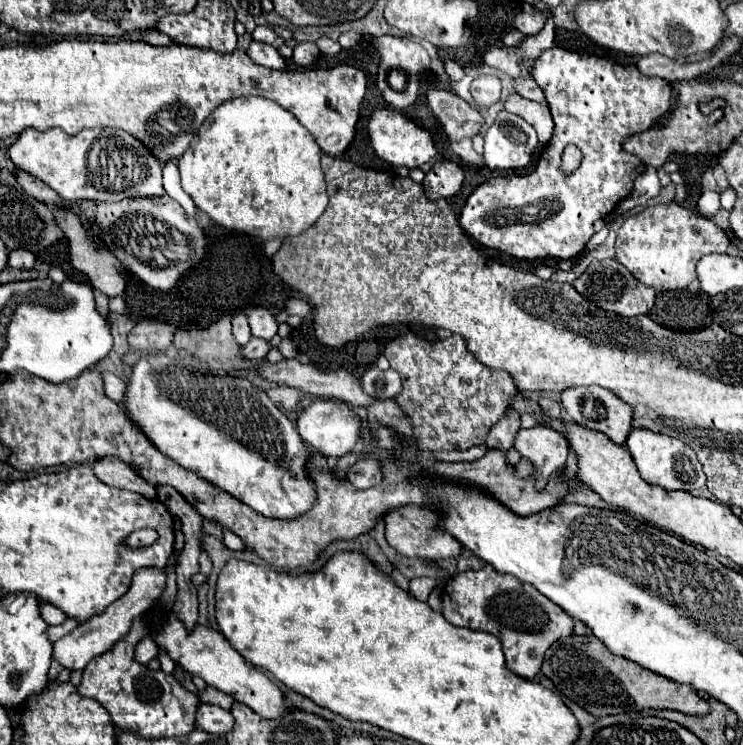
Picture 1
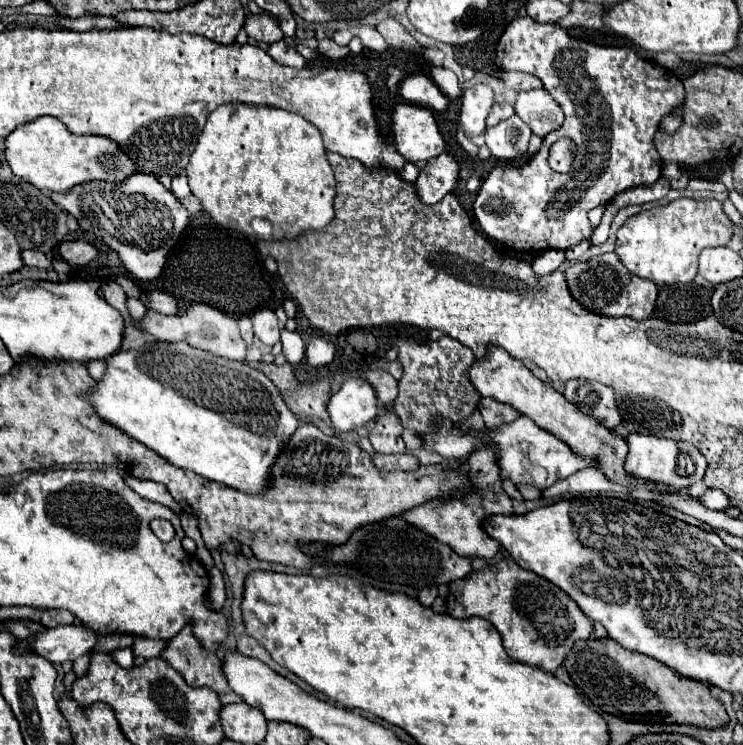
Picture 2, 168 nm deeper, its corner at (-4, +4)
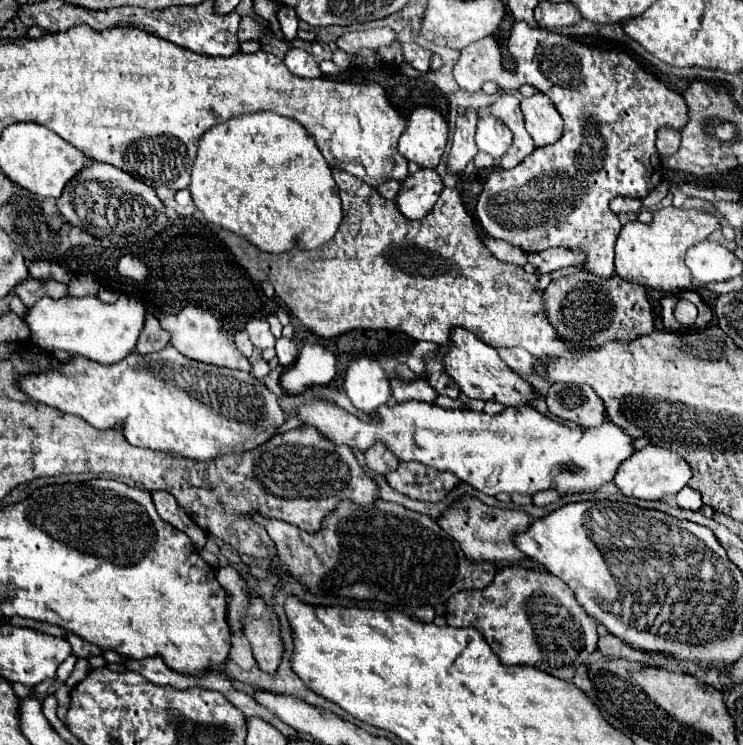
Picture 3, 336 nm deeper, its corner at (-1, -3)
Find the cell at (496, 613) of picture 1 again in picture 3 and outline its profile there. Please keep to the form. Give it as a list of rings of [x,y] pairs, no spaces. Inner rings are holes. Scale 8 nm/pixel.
[[[504,565],[496,571],[494,581],[486,589],[458,591],[452,595],[446,603],[446,621],[452,627],[478,629],[504,665],[530,665],[564,681],[574,677],[576,667],[596,651],[598,643],[596,621],[582,613],[582,607],[574,599],[572,591],[562,583],[562,579],[526,565]]]

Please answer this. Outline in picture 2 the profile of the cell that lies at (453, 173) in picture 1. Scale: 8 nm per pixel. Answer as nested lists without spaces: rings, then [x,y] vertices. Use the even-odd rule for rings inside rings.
[[[441,154],[437,158],[431,158],[427,166],[421,168],[415,182],[415,192],[421,202],[435,204],[453,190],[453,186],[457,184],[457,176],[457,162],[449,154]]]

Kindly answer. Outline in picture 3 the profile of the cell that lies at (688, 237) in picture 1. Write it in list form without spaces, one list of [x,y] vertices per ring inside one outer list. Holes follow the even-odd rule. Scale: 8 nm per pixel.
[[[666,207],[654,213],[650,225],[632,221],[622,227],[616,241],[616,273],[632,283],[640,283],[650,289],[664,293],[680,293],[690,287],[690,269],[684,263],[684,255],[690,247],[706,241],[710,233],[720,229],[716,215],[698,209],[678,209]]]

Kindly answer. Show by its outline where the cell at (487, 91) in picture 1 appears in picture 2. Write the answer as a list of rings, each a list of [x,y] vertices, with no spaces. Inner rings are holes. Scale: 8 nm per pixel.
[[[473,84],[463,92],[463,102],[461,102],[461,128],[467,138],[473,138],[477,134],[485,132],[485,118],[493,106],[493,90],[487,84]]]

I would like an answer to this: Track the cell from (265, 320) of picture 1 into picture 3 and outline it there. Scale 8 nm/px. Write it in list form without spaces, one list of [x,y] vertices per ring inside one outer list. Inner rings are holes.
[[[252,319],[248,325],[246,325],[246,331],[248,331],[248,335],[250,335],[250,341],[254,343],[254,347],[256,349],[270,349],[270,347],[274,347],[274,343],[276,343],[276,339],[274,339],[274,335],[270,333],[270,327],[268,327],[268,323],[264,321],[264,319]]]

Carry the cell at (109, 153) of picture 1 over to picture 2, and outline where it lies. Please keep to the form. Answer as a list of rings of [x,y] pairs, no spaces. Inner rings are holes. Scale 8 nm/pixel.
[[[49,116],[15,128],[5,138],[5,158],[17,178],[49,192],[65,192],[87,180],[121,182],[137,170],[137,166],[115,142],[103,136],[73,136],[65,130],[61,120],[53,120]]]

